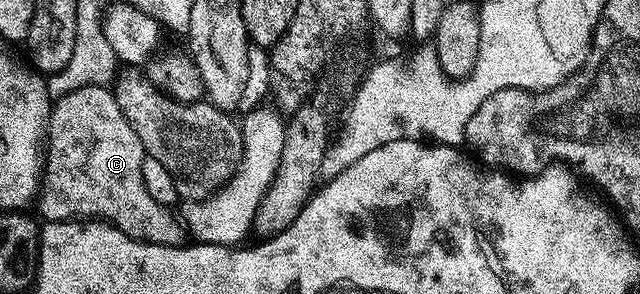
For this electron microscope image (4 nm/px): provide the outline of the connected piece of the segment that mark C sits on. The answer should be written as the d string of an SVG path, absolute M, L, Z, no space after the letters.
M106 86L82 87L68 95L58 96L54 100L51 116L47 122L45 162L41 190L37 196L40 215L38 218L49 223L66 223L68 219L102 220L121 229L121 233L125 233L130 239L166 247L184 246L189 232L183 226L182 218L172 208L153 201L143 180L144 158L141 137L133 133L133 125L129 125L125 113L121 113L114 90Z

